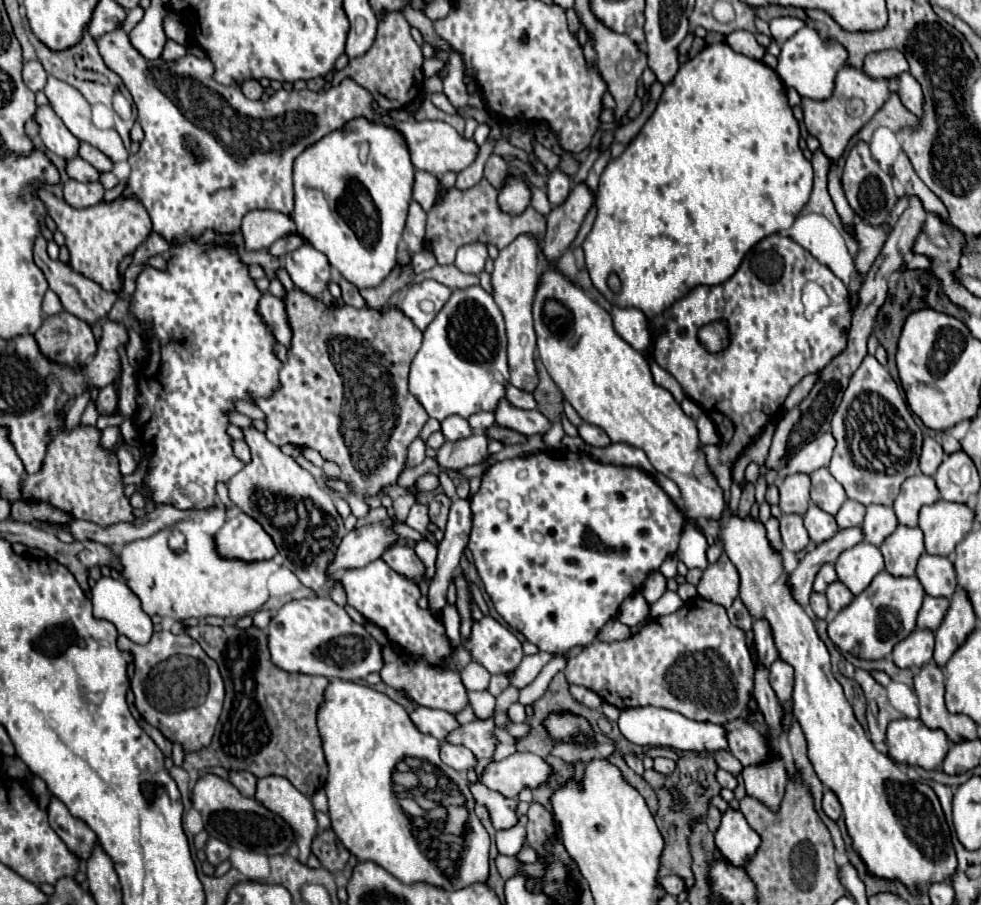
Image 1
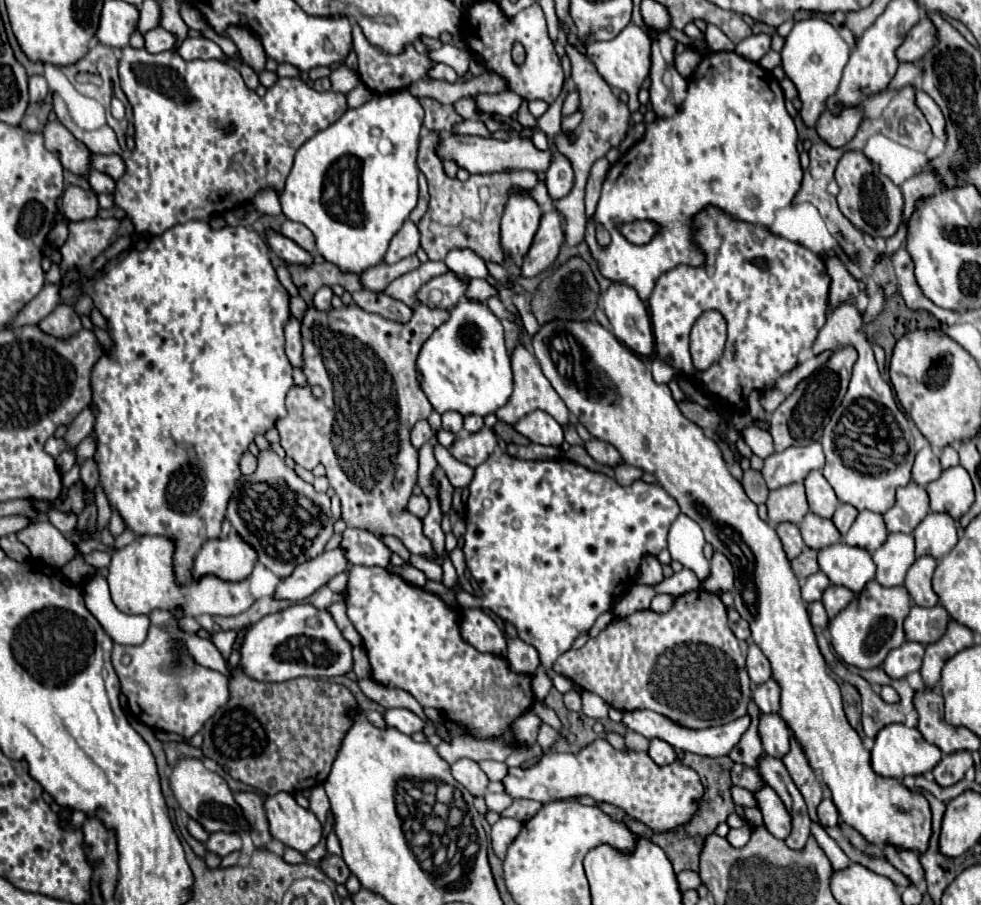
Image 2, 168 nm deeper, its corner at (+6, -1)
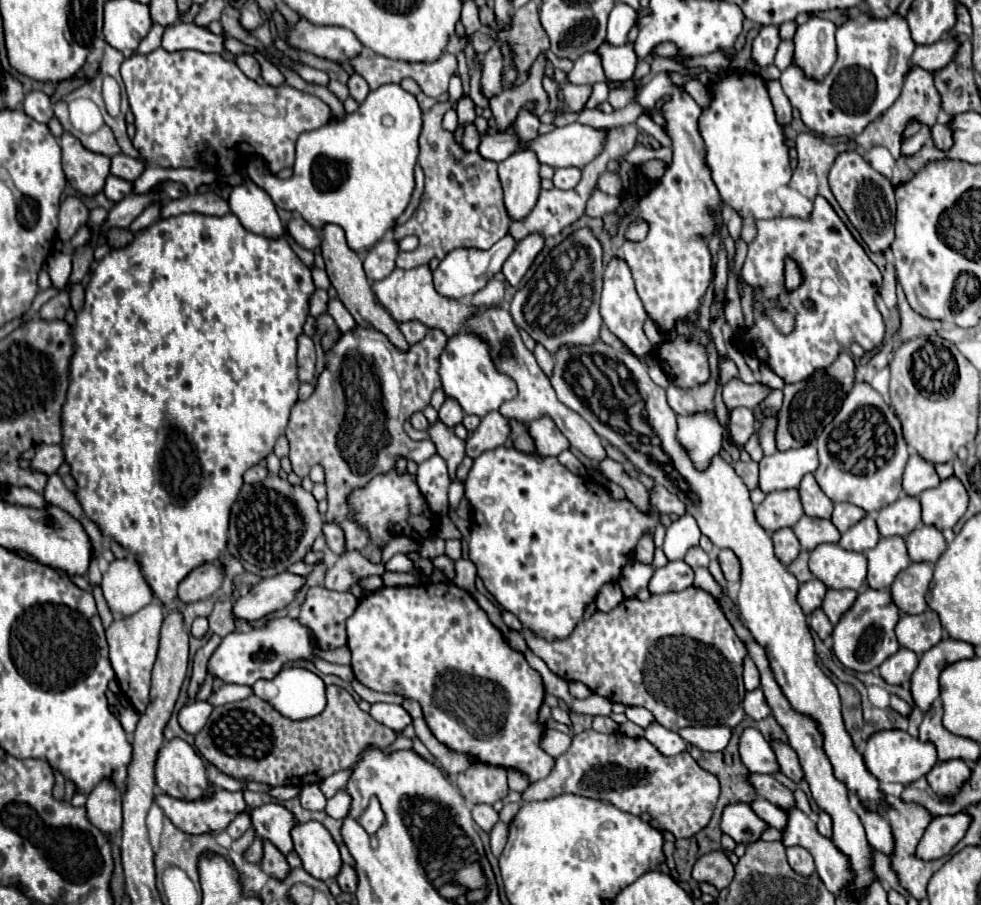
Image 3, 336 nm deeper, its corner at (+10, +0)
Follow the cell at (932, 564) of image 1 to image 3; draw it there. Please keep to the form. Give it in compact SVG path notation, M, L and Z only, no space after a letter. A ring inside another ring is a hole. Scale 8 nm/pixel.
M912 562L908 570L902 570L896 576L896 582L890 586L896 606L904 614L922 614L926 604L928 582L932 580L932 566L926 562Z

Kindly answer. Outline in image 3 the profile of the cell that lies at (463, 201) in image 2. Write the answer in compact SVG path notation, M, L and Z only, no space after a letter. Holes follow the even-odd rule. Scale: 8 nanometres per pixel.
M438 102L424 114L424 126L422 126L422 132L420 132L420 156L418 156L418 164L422 166L424 176L426 176L424 196L422 196L422 202L420 202L418 210L414 212L414 216L404 226L394 228L396 240L412 234L412 236L418 236L420 246L414 252L400 252L398 254L398 260L396 260L398 268L416 268L416 266L428 264L430 258L442 260L456 248L488 250L500 238L504 238L508 234L510 218L504 210L502 186L500 186L500 180L498 180L498 174L496 174L496 164L484 162L484 158L480 158L480 154L476 154L476 152L464 152L462 146L454 142L454 134L446 132L442 128L442 116L448 108L450 108L450 102Z

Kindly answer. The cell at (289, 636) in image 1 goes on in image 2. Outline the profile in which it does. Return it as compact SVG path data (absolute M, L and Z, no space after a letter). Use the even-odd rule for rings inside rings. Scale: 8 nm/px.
M294 603L280 613L266 615L244 633L240 667L250 679L264 683L282 683L296 677L336 677L352 671L352 647L328 611Z

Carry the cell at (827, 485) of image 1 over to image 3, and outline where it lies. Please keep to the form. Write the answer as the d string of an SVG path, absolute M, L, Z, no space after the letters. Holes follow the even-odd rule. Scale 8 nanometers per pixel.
M806 474L800 482L800 498L804 504L804 512L812 518L830 518L832 514L832 500L820 490L814 474Z

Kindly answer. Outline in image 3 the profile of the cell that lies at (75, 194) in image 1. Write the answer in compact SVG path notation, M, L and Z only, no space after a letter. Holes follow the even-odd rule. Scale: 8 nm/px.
M68 196L62 206L60 206L60 226L58 226L58 236L62 242L68 242L80 226L88 222L90 210L86 208L84 200L78 196Z

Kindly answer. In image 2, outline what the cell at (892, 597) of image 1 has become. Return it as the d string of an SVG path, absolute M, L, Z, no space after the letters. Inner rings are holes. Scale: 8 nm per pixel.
M870 581L852 603L840 611L828 625L832 633L832 647L848 665L860 669L880 667L888 651L900 647L906 637L902 623L910 611L910 595L904 587L882 587L878 581Z

